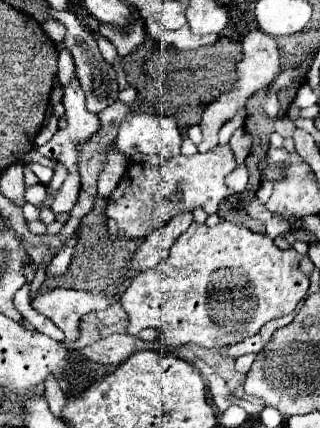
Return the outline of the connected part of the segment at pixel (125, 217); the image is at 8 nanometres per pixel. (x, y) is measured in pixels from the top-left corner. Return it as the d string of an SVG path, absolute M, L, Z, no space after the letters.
M216 146L206 154L174 156L164 166L130 164L118 186L108 196L106 216L116 220L120 236L124 238L146 238L174 216L204 208L206 214L214 214L218 204L230 194L224 176L236 168L234 154L228 146Z

